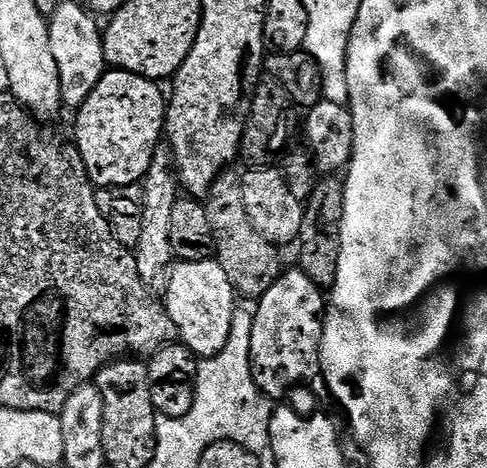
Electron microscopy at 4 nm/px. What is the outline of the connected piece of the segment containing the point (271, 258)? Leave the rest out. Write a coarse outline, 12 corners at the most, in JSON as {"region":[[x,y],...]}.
{"region":[[242,173],[209,191],[215,259],[238,297],[260,298],[281,277],[282,249],[255,230]]}

